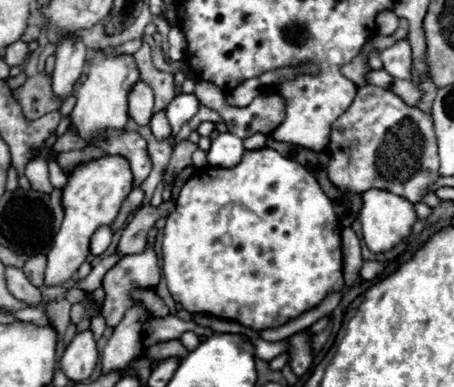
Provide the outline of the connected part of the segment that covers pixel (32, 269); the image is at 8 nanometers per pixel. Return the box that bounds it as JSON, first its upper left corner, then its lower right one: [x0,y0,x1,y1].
[24,254,46,286]

